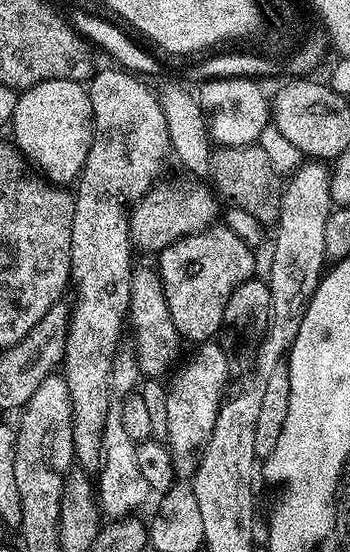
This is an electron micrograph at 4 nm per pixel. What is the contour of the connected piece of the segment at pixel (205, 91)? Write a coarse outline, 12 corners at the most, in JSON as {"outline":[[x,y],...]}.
{"outline":[[259,80],[205,81],[198,100],[217,146],[257,144],[270,123]]}

